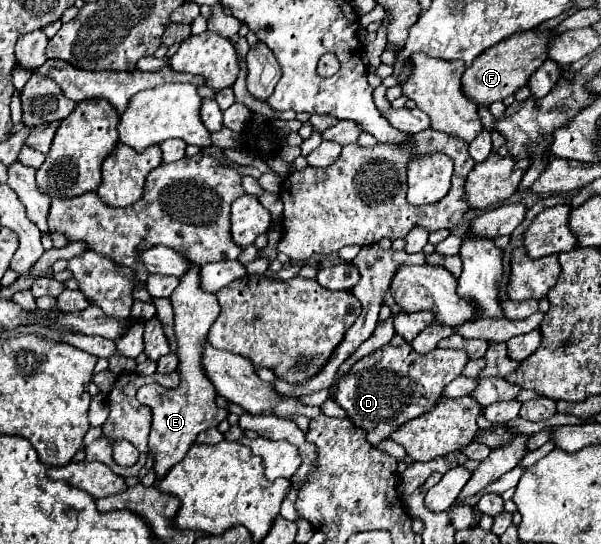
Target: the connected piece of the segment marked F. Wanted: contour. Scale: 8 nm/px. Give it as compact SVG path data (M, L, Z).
M530 31L530 33L514 33L514 37L508 37L506 41L500 41L498 45L486 49L482 55L476 57L474 65L470 65L464 71L462 87L464 93L476 101L478 105L490 105L494 101L504 101L508 95L514 95L520 87L524 87L530 79L530 75L546 61L546 49L548 41L552 41L552 31Z

